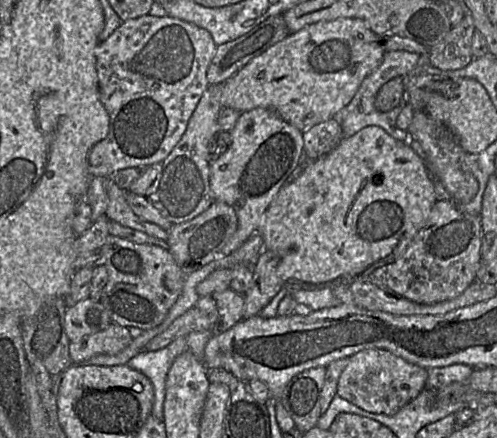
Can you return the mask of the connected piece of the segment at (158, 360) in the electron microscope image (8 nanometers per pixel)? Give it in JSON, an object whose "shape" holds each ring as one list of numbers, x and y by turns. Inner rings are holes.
{"shape":[[183,336,157,351,141,350,126,363,130,368,143,373,151,381,154,390,151,416,156,419,163,418,167,373,174,360,186,349,187,339,186,336]]}

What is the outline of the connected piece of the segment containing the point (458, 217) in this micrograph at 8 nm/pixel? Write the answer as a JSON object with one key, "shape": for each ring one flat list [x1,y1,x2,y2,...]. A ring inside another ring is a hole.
{"shape":[[436,200,431,208,425,225,394,262,374,270,369,278,379,281,393,294,420,304,435,304,450,300,461,294,476,281,476,274,481,263,481,219,459,210,448,200]]}

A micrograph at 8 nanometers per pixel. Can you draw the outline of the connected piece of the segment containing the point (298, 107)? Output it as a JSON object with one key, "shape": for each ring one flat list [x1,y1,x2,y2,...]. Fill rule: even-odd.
{"shape":[[339,18,317,22,289,33,227,79,223,83,221,106,240,113,255,108,271,109,285,122,304,132,334,118,346,107,364,79,379,66,384,54,385,50,377,42,377,34,361,19]]}

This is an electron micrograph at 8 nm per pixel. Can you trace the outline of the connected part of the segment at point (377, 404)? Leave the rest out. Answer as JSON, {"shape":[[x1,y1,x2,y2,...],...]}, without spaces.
{"shape":[[366,349,349,358,337,384,337,396,371,413,392,416,425,388,428,370,381,349]]}

